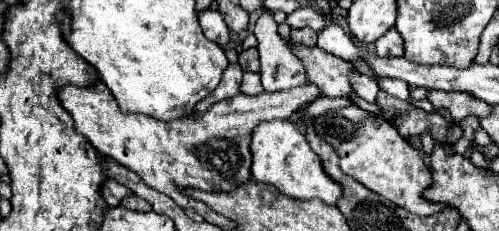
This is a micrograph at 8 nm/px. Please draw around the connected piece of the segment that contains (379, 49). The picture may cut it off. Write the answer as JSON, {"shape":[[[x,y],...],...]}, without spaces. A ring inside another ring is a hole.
{"shape":[[[392,28],[386,36],[382,36],[382,38],[374,44],[374,52],[376,52],[378,56],[394,56],[394,58],[398,58],[398,56],[404,54],[404,46],[402,46],[402,44],[404,44],[402,38],[400,38],[398,32]]]}

